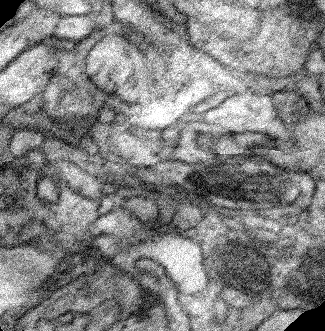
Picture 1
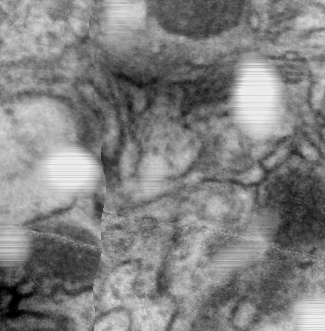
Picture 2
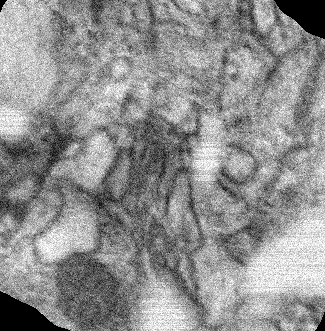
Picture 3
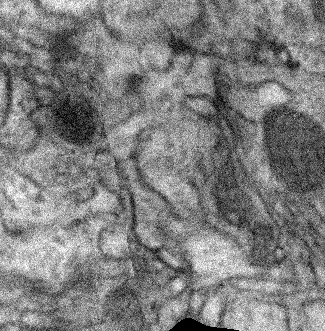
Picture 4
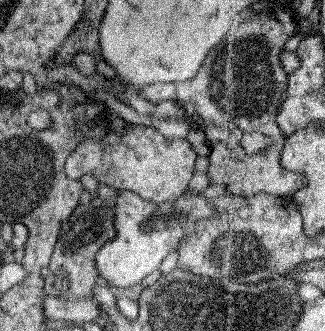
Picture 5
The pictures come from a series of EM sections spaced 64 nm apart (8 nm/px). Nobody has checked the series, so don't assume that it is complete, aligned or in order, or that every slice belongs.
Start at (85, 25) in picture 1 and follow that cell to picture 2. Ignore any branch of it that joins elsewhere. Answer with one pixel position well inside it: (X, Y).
(116, 325)

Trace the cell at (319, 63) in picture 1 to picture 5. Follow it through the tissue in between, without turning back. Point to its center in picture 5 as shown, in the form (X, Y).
(127, 308)

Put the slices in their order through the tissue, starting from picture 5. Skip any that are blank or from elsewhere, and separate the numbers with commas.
5, 2, 4, 3, 1

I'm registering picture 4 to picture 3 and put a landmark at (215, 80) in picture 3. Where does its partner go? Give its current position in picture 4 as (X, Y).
(55, 181)

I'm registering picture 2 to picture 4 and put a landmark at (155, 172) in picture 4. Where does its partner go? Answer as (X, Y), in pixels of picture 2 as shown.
(177, 161)

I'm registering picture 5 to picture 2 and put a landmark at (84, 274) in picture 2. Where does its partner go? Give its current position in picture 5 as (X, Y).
(263, 102)

